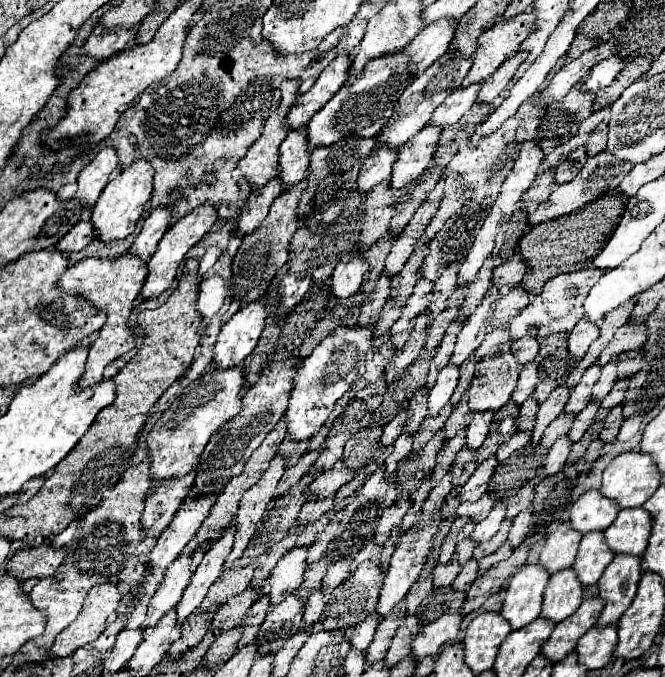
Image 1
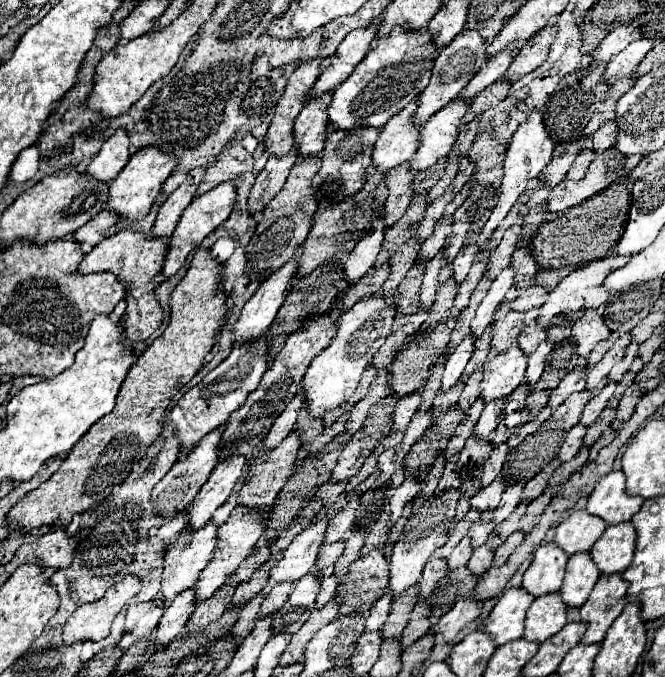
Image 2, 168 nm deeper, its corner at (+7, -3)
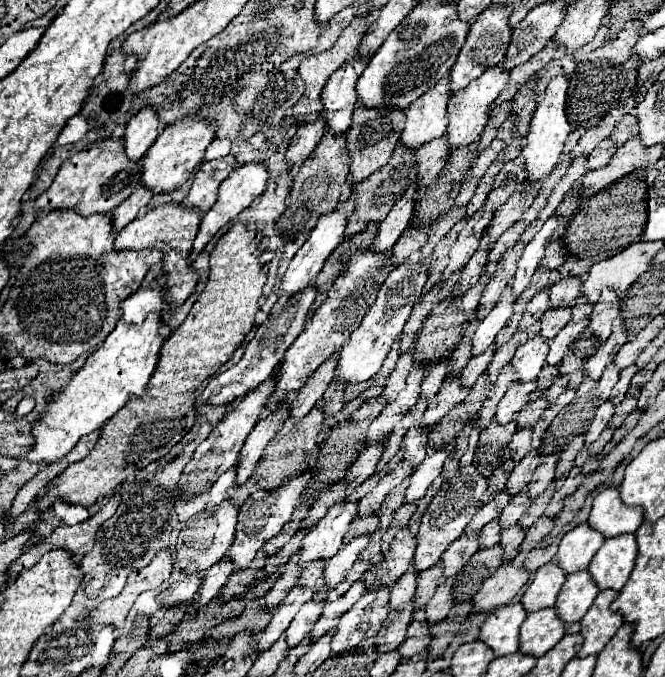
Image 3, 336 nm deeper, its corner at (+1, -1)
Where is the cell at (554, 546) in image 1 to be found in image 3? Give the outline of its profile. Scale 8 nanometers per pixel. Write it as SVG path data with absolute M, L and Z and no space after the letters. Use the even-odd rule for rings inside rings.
M550 562L546 566L542 566L530 580L530 584L520 600L524 610L530 614L530 612L536 612L542 608L552 608L564 580L566 580L566 574L558 564Z

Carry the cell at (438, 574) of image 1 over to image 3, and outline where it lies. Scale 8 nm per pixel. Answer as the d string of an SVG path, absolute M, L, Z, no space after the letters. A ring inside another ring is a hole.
M492 520L490 524L486 524L482 528L482 538L480 538L480 544L482 548L490 548L494 544L500 542L500 534L502 534L502 526L500 526L500 520Z

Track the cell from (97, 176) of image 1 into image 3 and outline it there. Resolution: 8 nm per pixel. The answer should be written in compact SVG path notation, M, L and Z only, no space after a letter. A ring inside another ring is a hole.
M144 108L140 110L128 124L124 134L124 148L130 160L138 160L146 154L146 150L156 142L160 134L160 120L156 118L156 110Z

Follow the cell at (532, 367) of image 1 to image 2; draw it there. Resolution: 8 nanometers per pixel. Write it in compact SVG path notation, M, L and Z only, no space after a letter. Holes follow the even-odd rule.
M544 340L530 356L528 356L528 368L526 368L526 382L532 386L538 382L538 378L542 376L544 372L544 362L546 362L546 356L548 352L552 350L552 342L550 340Z

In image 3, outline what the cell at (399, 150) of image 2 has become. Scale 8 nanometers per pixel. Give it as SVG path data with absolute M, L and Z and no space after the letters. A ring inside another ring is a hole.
M442 78L426 90L418 100L408 106L406 112L406 128L402 132L400 144L410 150L420 148L422 144L440 138L448 128L448 100L452 92L448 90L450 78Z

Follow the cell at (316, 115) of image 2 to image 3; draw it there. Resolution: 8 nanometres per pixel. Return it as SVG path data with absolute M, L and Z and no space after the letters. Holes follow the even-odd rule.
M354 54L332 74L332 78L328 78L322 90L322 104L326 108L322 116L326 118L328 128L336 134L344 134L352 122L352 112L358 102L356 82L368 62L370 56Z

